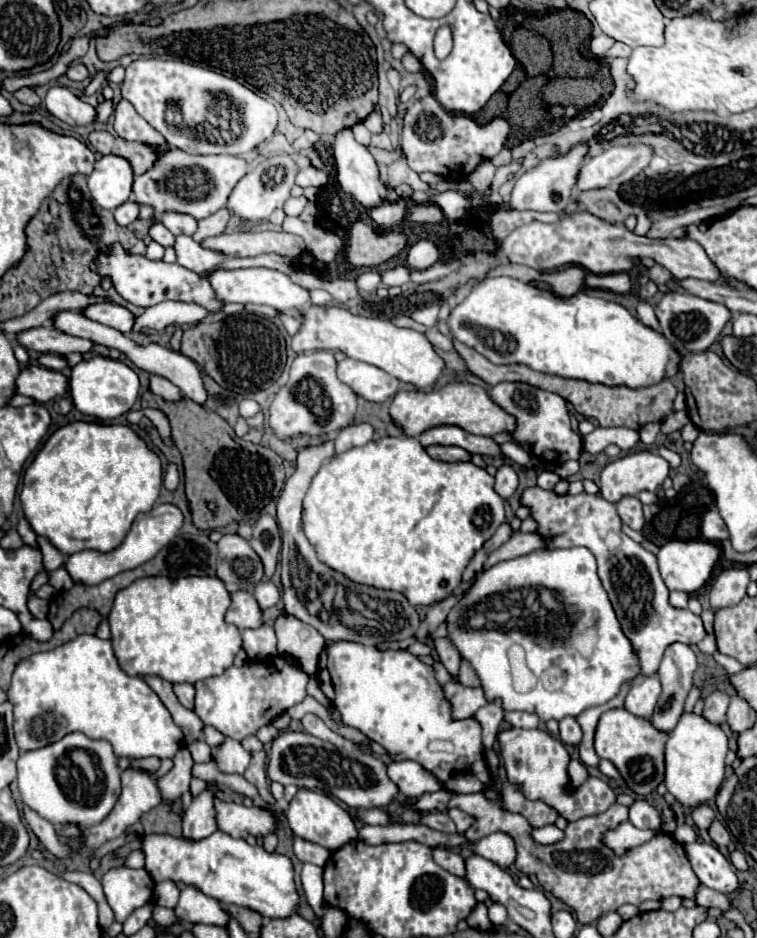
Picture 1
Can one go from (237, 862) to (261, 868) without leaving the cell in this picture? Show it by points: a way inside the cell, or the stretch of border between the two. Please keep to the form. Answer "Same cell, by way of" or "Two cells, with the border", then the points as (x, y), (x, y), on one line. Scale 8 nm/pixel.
Same cell, by way of (248, 866)

